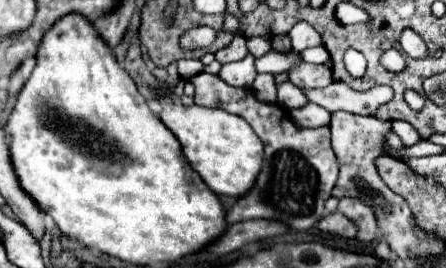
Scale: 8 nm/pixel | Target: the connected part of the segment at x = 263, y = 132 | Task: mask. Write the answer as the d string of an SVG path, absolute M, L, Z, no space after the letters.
M207 72L191 76L189 82L195 86L197 106L221 108L245 118L265 144L263 172L257 178L253 192L237 200L237 204L227 212L227 222L233 224L251 218L273 218L289 224L291 230L307 230L315 226L325 216L325 202L331 198L331 190L339 172L329 140L329 128L299 130L289 118L289 112L281 106L259 102L249 88L233 88L221 82L219 76Z

